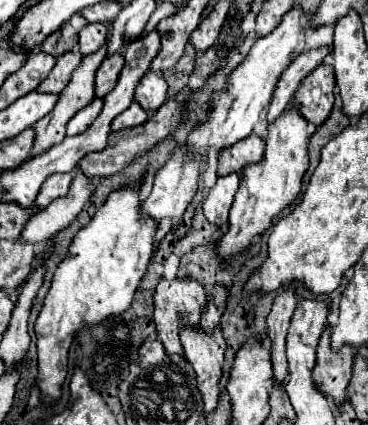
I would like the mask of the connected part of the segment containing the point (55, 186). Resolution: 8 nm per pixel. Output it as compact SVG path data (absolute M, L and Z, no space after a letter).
M56 173L56 175L50 175L42 187L40 187L40 193L36 197L36 207L38 209L44 209L44 205L48 205L50 201L54 201L56 197L64 197L68 193L68 187L70 187L70 173Z

